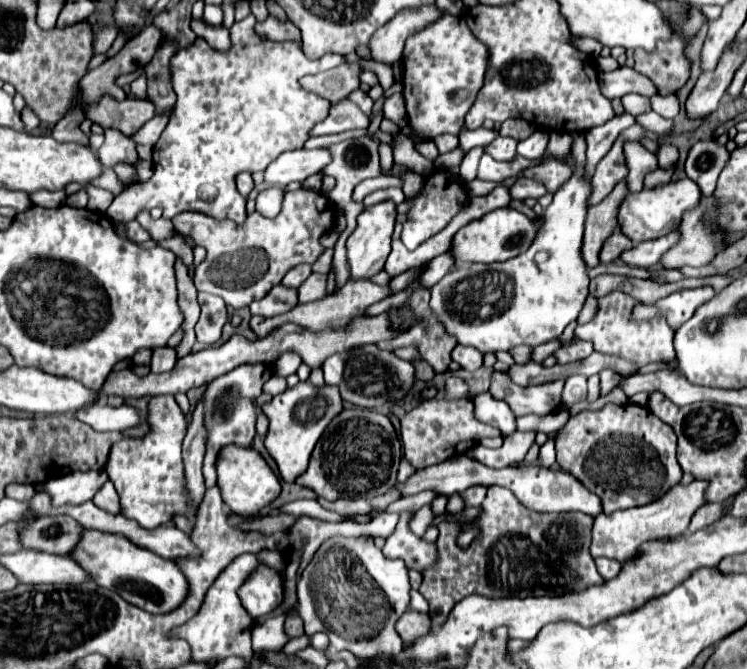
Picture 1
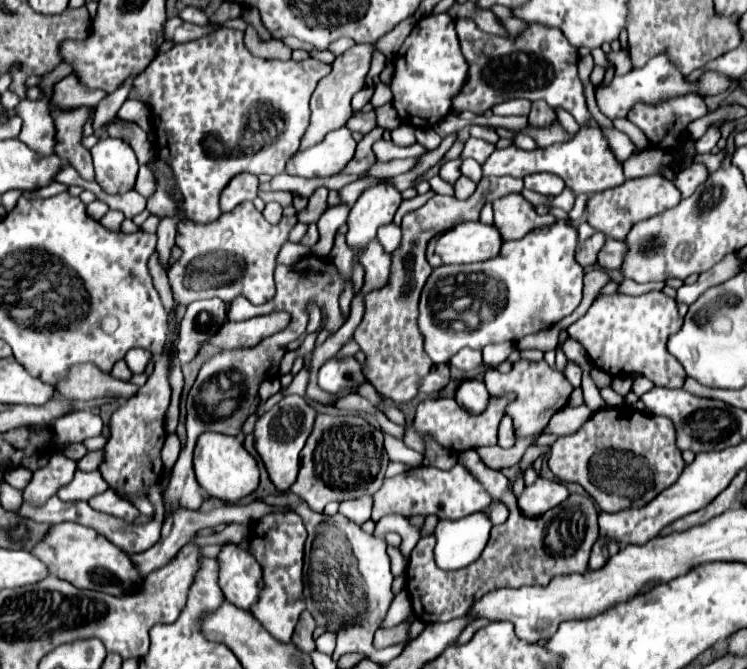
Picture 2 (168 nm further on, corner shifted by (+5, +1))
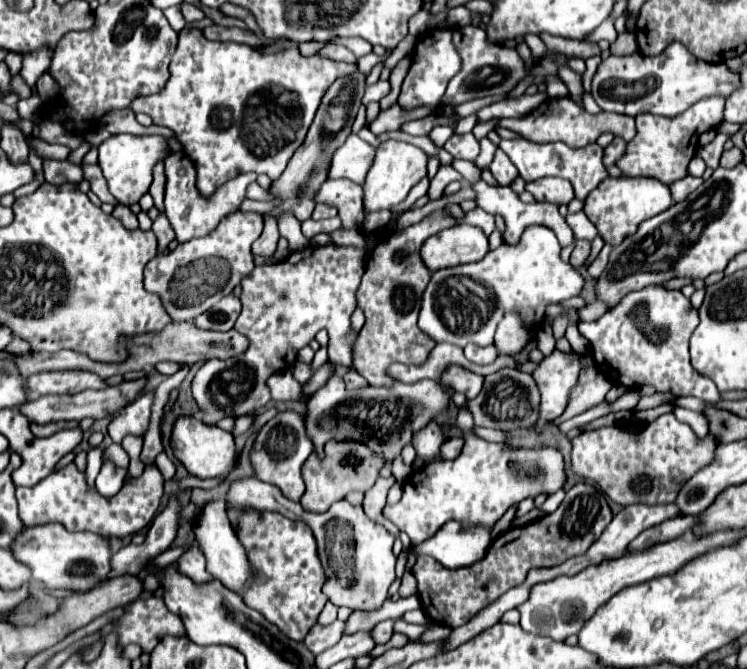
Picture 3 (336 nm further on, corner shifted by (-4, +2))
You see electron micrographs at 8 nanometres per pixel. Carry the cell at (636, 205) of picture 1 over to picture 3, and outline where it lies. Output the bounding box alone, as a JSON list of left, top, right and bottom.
[585,177,673,245]

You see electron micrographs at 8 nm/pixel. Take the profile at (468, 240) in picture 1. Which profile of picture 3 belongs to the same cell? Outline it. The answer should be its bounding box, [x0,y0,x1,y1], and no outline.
[423,225,489,271]

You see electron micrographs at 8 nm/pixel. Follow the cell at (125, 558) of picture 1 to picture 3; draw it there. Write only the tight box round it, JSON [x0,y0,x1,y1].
[11,523,111,593]

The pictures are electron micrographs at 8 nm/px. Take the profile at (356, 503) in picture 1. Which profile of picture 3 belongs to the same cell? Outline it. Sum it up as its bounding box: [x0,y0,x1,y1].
[363,479,397,535]

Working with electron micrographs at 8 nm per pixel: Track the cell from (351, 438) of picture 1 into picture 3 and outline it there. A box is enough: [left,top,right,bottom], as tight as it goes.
[301,439,385,513]

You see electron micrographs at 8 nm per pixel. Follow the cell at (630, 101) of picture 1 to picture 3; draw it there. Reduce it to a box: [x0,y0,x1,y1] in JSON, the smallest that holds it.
[617,97,725,185]

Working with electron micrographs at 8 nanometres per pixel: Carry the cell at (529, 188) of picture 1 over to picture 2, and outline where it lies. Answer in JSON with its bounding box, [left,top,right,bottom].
[354,176,524,406]

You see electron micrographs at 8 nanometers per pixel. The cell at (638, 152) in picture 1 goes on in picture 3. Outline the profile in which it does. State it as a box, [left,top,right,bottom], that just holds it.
[499,139,609,199]

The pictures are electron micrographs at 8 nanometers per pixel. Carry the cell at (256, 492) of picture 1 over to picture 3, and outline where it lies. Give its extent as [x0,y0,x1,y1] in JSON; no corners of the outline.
[173,417,237,479]

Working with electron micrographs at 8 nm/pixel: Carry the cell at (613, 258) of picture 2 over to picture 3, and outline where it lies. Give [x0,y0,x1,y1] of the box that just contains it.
[589,243,613,277]

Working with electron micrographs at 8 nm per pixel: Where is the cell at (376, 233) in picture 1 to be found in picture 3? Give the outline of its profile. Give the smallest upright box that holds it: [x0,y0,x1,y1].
[363,139,427,213]

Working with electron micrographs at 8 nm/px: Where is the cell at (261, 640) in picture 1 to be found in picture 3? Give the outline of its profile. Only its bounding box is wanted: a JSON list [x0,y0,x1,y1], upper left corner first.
[237,511,327,641]

